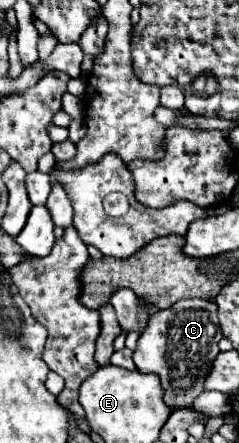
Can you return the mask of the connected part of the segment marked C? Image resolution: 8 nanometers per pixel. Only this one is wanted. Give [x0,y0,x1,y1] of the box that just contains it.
[134,299,222,409]

